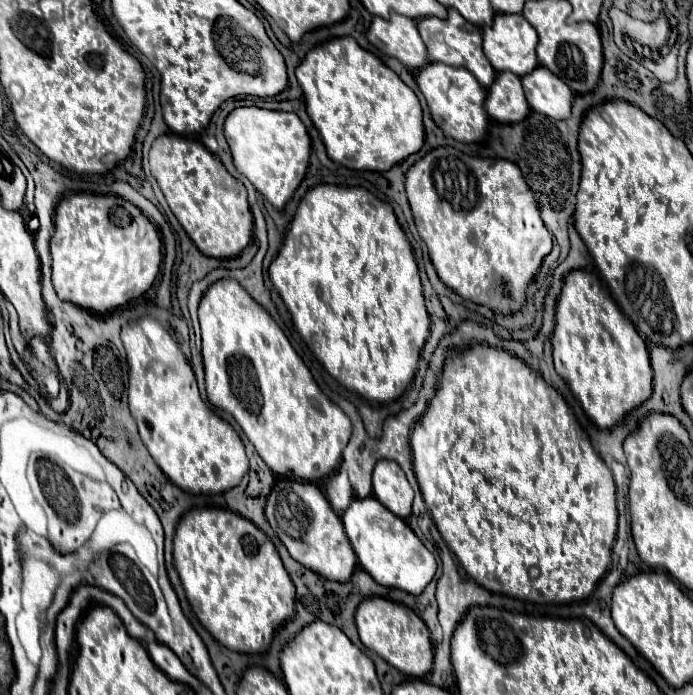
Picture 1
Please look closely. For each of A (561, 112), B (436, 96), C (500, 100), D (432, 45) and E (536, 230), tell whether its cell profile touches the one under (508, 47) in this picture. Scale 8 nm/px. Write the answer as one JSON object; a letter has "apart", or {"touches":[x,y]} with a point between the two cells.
{"A":{"touches":[530,71]},"B":"apart","C":{"touches":[510,72]},"D":{"touches":[485,54]},"E":"apart"}

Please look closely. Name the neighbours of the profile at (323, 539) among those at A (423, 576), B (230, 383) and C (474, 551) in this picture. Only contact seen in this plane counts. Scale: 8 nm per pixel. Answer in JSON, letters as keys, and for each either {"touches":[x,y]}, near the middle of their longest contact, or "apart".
{"A":{"touches":[349,541]},"B":{"touches":[298,479]},"C":"apart"}

